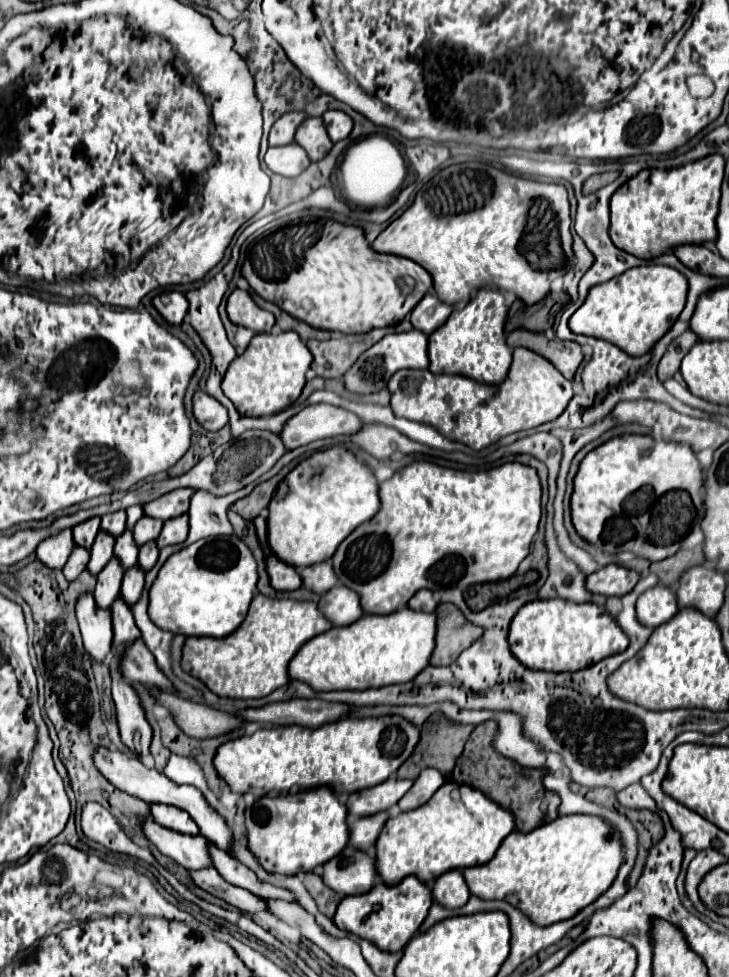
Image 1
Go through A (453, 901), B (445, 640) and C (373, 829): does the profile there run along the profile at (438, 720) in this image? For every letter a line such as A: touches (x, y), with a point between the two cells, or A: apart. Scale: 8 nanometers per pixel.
A: apart
B: apart
C: apart

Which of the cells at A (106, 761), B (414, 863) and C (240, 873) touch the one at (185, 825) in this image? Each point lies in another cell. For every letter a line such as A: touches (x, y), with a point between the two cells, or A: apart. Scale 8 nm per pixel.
A: touches (180, 809)
B: apart
C: apart

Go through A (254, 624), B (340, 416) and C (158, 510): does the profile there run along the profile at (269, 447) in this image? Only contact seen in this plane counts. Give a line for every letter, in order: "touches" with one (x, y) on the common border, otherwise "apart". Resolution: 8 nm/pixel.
A: apart
B: touches (282, 443)
C: touches (169, 492)

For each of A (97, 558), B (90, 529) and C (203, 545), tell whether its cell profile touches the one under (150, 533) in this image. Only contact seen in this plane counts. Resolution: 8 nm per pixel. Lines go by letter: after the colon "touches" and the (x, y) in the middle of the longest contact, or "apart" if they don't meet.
A: apart
B: apart
C: apart

